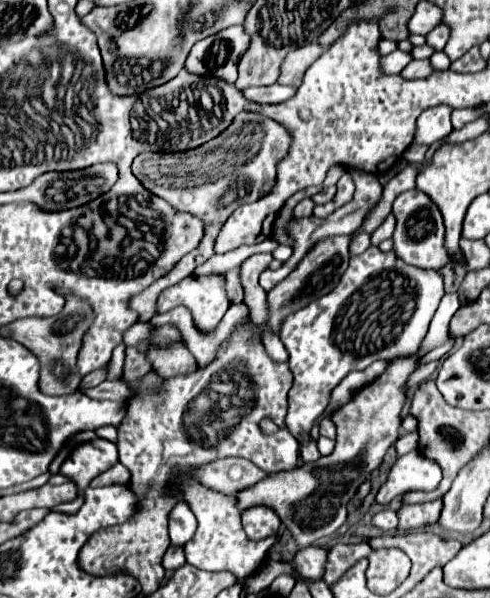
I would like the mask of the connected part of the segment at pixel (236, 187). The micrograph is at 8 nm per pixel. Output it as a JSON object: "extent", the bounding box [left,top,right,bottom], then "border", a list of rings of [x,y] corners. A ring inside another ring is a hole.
{"extent":[165,112,289,272],"border":[[[241,112],[229,128],[225,128],[217,138],[213,138],[213,142],[221,142],[221,138],[247,138],[245,142],[233,142],[233,146],[229,146],[229,154],[231,154],[229,174],[221,174],[217,182],[207,182],[205,186],[189,186],[189,188],[173,186],[173,190],[165,190],[165,200],[169,204],[173,202],[175,210],[201,218],[205,232],[199,246],[189,254],[185,254],[171,268],[171,272],[193,272],[197,264],[203,264],[207,258],[213,256],[213,242],[217,238],[217,232],[229,218],[229,214],[235,208],[239,208],[243,200],[259,200],[275,186],[275,164],[277,160],[283,158],[283,154],[289,148],[289,134],[285,132],[285,128],[269,120],[267,116],[255,112]]]}

